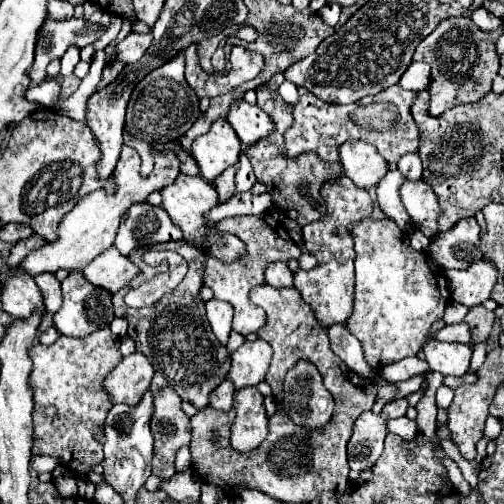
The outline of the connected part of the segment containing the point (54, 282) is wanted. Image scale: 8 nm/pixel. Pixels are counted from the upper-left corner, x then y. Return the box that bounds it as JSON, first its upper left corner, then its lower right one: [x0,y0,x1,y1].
[35,274,61,312]

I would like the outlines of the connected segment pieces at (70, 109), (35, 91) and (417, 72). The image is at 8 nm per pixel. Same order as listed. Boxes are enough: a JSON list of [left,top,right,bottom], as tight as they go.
[[55,50,107,124],[25,80,61,108],[399,62,429,92]]

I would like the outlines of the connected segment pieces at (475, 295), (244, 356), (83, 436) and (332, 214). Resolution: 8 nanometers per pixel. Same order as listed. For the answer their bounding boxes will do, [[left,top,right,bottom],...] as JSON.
[[447,258,497,308],[229,338,273,390],[29,328,123,478],[293,176,373,328]]

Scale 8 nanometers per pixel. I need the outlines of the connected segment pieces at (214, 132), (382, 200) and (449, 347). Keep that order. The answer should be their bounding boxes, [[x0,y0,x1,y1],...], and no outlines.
[[191,120,241,182],[375,170,413,232],[423,340,471,376]]

